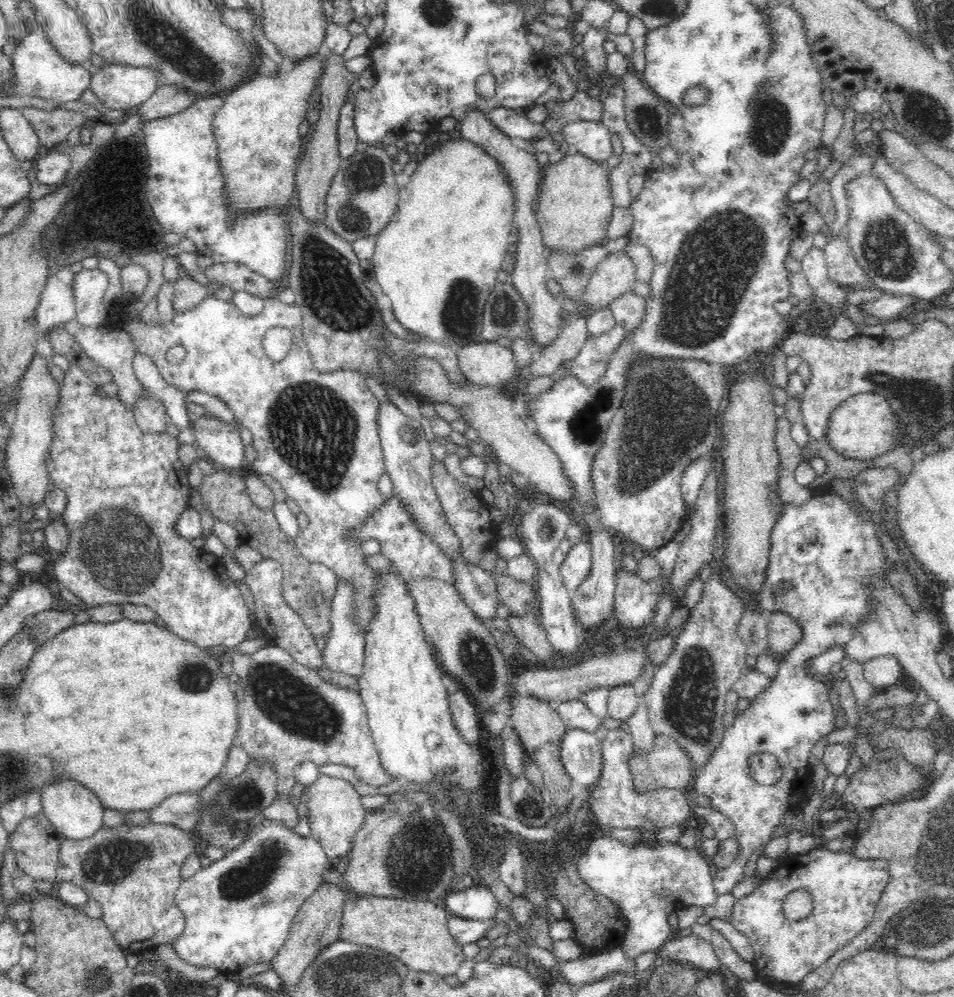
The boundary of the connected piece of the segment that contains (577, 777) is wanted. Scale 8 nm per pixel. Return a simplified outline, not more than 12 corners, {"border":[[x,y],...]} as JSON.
{"border":[[568,728],[560,757],[583,790],[602,774],[601,742],[595,733]]}

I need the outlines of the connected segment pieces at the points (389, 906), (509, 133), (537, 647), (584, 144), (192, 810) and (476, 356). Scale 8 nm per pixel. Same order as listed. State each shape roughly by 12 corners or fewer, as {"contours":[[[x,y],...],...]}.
{"contours":[[[351,896],[339,936],[455,980],[444,901]],[[497,106],[486,113],[507,137],[550,136],[523,111]],[[535,610],[510,615],[505,626],[547,665],[554,649]],[[579,120],[561,128],[571,151],[603,163],[614,154],[602,122]],[[200,791],[172,794],[149,810],[152,823],[191,831],[202,818]],[[497,341],[466,343],[460,371],[479,386],[506,386],[517,370]]]}

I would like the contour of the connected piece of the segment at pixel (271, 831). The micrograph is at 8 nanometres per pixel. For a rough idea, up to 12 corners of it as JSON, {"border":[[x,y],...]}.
{"border":[[277,821],[177,886],[172,942],[220,975],[272,960],[335,862]]}

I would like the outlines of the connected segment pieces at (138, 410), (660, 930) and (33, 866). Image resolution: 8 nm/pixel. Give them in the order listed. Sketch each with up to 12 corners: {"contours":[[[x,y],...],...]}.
{"contours":[[[160,399],[135,402],[135,422],[145,433],[166,432],[169,417]],[[594,838],[579,876],[627,920],[635,959],[670,938],[668,916],[714,904],[706,856],[676,842]],[[42,814],[10,835],[18,870],[56,878],[60,840]]]}

